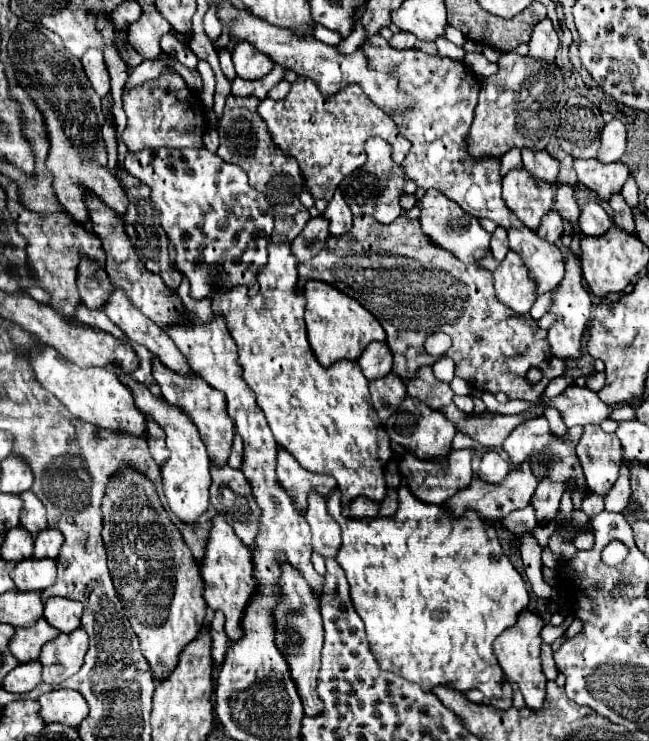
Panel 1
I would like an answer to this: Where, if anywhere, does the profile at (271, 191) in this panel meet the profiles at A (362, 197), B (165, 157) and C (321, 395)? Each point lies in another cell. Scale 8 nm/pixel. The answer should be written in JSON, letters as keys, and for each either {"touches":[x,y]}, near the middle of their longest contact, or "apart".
{"A":"apart","B":{"touches":[253,188]},"C":{"touches":[280,242]}}

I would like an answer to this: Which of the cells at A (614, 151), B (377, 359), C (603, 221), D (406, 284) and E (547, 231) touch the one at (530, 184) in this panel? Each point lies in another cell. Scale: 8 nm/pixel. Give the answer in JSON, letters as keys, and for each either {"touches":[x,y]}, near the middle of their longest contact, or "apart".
{"A":"apart","B":"apart","C":"apart","D":"apart","E":{"touches":[543,220]}}

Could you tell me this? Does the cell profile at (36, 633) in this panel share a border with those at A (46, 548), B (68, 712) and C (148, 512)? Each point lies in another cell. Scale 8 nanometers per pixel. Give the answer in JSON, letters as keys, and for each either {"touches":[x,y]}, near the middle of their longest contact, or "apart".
{"A":"apart","B":"apart","C":"apart"}

